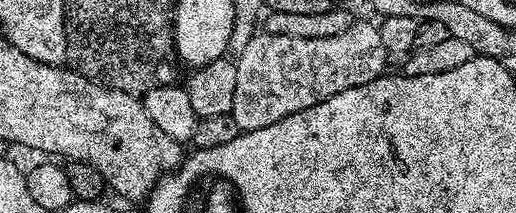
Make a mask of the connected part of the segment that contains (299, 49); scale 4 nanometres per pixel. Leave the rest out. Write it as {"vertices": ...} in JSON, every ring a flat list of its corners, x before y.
{"vertices":[[352,21,345,32,337,32,337,36,321,36,321,40,256,32,252,34,249,44,245,44,245,48,237,54,237,88,233,92,230,116,237,120,243,132,269,128,269,124,277,124,277,120,285,120,285,116,293,116,293,112,313,108,313,104,321,104,321,100,329,100,329,96,337,96,337,92,345,92,345,88,361,88,361,84,382,78,388,66,381,32,374,21]]}

